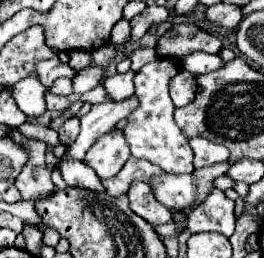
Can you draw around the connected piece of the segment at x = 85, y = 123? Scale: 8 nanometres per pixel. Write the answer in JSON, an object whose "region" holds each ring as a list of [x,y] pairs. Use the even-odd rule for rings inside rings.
{"region":[[[136,96],[122,100],[122,102],[102,102],[102,104],[94,104],[92,110],[80,118],[82,122],[82,130],[78,134],[78,138],[68,146],[66,154],[62,158],[54,158],[48,162],[50,170],[56,170],[60,166],[62,160],[82,160],[88,152],[88,148],[104,134],[112,132],[114,124],[122,118],[126,118],[128,110],[132,110],[132,106],[136,104]]]}

